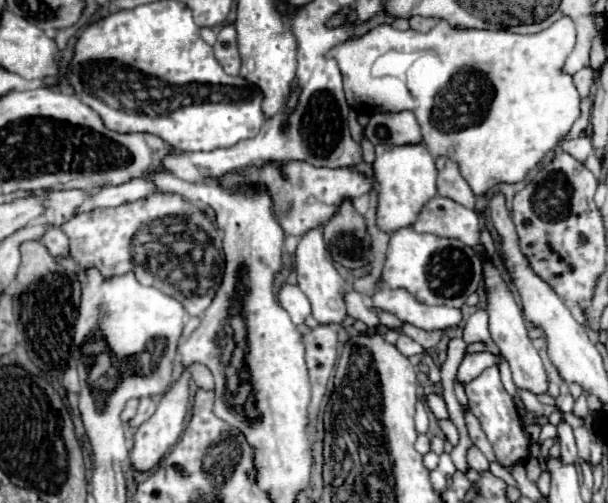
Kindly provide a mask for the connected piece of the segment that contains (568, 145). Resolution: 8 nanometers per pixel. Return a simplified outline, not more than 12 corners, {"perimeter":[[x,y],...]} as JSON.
{"perimeter":[[590,138],[564,140],[562,150],[578,162],[592,152]]}

